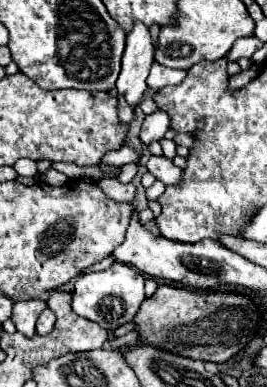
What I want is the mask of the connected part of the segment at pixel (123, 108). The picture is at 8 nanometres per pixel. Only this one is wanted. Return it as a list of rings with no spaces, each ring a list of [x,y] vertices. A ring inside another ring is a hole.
[[[121,94],[117,98],[119,98],[119,120],[121,120],[121,124],[123,122],[129,124],[133,120],[133,108],[127,104],[127,100]]]

